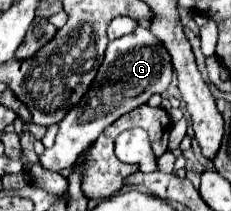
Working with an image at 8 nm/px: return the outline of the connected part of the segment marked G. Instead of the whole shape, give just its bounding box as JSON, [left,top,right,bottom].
[40,27,172,173]

